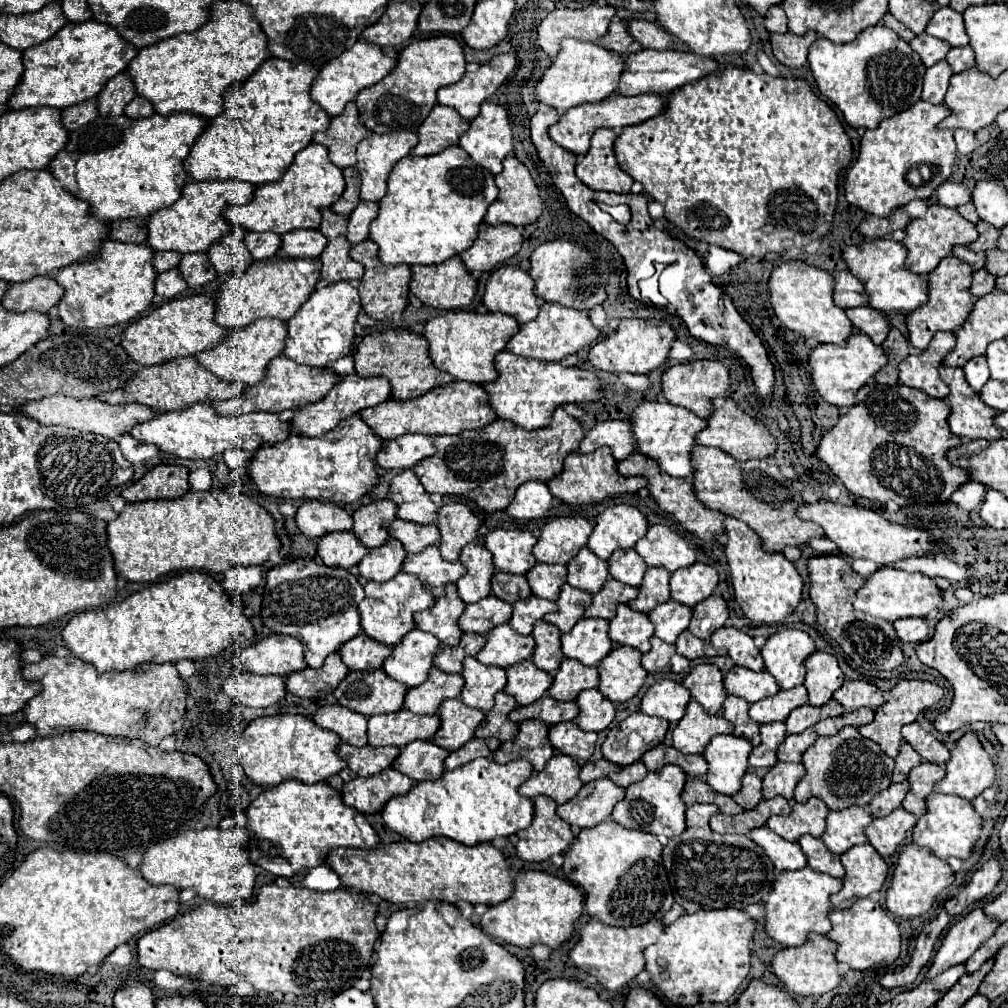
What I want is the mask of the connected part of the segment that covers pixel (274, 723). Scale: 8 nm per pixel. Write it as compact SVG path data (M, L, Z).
M264 716L256 718L248 724L248 728L234 740L232 758L242 764L248 778L254 780L262 788L278 786L284 780L300 780L304 784L316 784L328 780L340 770L348 768L348 764L338 756L336 748L342 740L318 724L310 716Z

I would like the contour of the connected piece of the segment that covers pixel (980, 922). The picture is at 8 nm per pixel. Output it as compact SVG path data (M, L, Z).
M980 908L958 920L944 936L940 950L936 952L934 962L926 972L926 978L932 980L944 970L956 964L964 964L996 932L996 928L998 924L994 924L994 920L986 920L986 914Z

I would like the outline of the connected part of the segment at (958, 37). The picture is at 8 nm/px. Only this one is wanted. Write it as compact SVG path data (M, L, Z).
M950 6L934 12L930 18L926 32L934 38L946 40L950 46L966 46L968 44L968 34L964 32L964 22L962 14L954 12Z

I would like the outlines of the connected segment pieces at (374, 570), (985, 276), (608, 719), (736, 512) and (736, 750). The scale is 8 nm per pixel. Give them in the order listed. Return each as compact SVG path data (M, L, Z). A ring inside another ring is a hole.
M390 538L384 546L370 550L368 556L362 558L362 562L358 564L360 576L364 576L366 580L386 582L402 570L404 558L406 558L404 546L398 544L398 540Z
M986 268L978 270L978 272L974 274L970 292L972 292L976 298L980 298L980 296L986 296L986 294L990 294L990 292L994 292L994 290L996 290L996 278L994 278Z
M586 690L580 692L578 696L578 706L580 714L576 718L576 724L580 724L582 730L592 730L592 732L602 732L608 728L616 716L616 706L612 700L608 700L600 690Z
M696 446L692 460L694 460L694 466L696 466L696 472L692 476L696 496L708 508L724 512L726 516L732 516L732 518L738 518L738 520L746 522L764 540L764 548L768 552L782 552L786 546L804 548L810 538L824 538L824 530L818 524L804 522L804 520L798 518L796 512L804 504L802 494L798 490L790 488L790 482L784 478L784 474L780 472L780 468L776 464L768 464L766 460L738 462L728 452L722 452L720 448L712 448L712 446Z
M728 734L714 736L714 740L710 740L704 758L710 766L706 780L714 792L732 796L742 788L742 778L748 770L750 752L752 744L746 738Z

